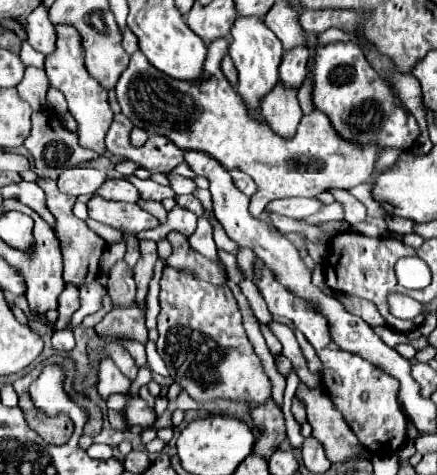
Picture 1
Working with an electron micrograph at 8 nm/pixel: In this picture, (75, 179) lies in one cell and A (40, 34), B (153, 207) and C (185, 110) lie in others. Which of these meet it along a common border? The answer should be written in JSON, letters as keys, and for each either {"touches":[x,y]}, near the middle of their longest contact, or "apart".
{"A":"apart","B":"apart","C":"apart"}

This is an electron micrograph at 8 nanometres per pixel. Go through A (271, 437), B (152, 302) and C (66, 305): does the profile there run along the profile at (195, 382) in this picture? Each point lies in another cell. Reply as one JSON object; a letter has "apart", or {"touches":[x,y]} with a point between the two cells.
{"A":{"touches":[260,403]},"B":{"touches":[159,304]},"C":"apart"}

